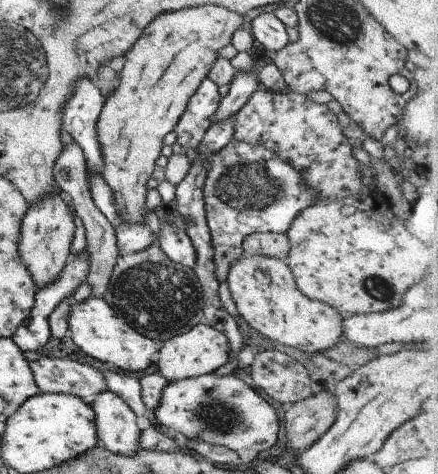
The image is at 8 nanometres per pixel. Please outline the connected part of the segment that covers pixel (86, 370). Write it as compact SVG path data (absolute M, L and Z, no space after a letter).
M40 356L28 365L42 394L72 394L88 403L94 395L106 391L102 372L74 360Z

